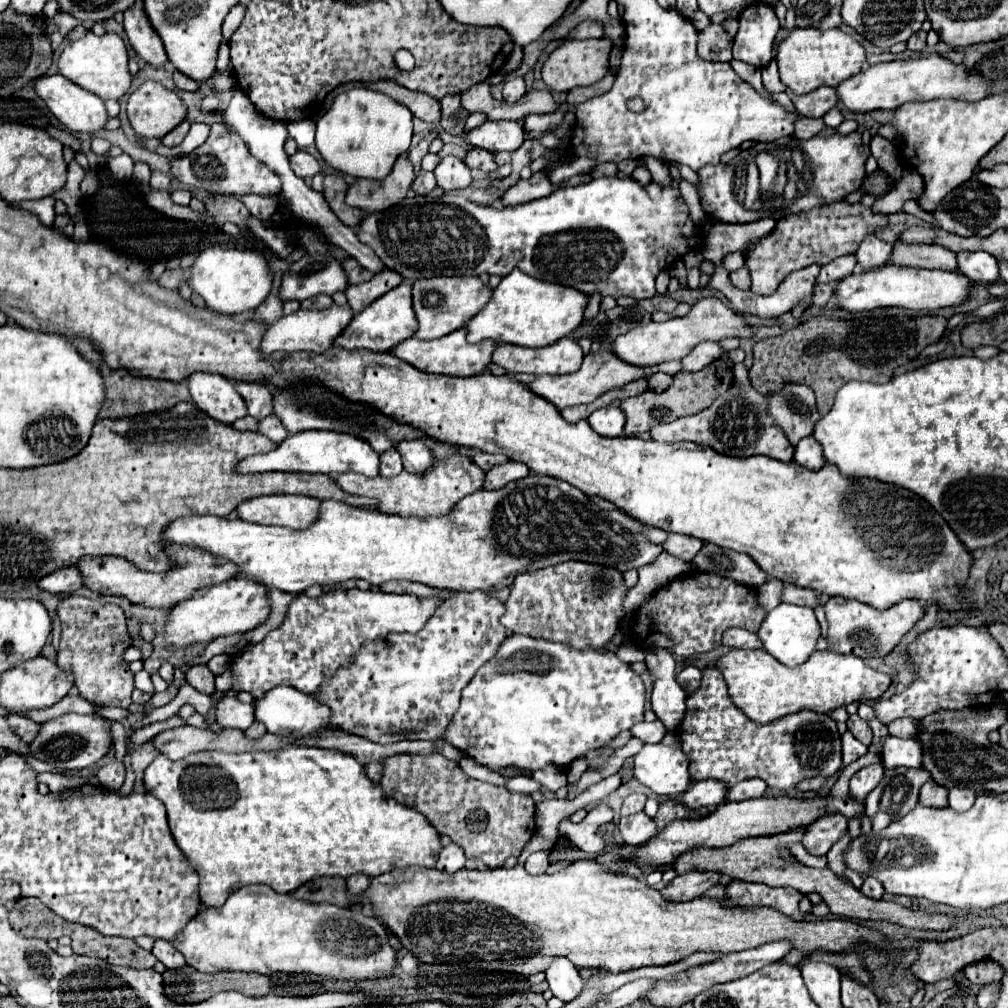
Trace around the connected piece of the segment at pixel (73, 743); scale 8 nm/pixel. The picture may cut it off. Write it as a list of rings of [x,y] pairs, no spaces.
[[[67,712],[41,724],[39,734],[29,744],[29,754],[43,762],[53,762],[59,766],[67,764],[67,768],[87,768],[107,754],[109,744],[111,734],[107,732],[107,722],[103,722],[101,718]]]

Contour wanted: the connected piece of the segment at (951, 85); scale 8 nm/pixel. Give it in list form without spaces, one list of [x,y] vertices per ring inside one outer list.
[[[923,54],[921,58],[895,60],[873,64],[867,70],[841,82],[837,88],[837,98],[851,112],[871,112],[871,110],[895,110],[899,104],[909,100],[933,100],[933,98],[961,98],[979,100],[983,96],[983,80],[979,76],[967,76],[963,66],[945,60],[939,54]]]

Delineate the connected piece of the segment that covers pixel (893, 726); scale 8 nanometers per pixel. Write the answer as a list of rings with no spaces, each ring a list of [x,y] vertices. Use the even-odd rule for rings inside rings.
[[[903,718],[903,720],[893,720],[887,724],[889,734],[899,736],[899,738],[911,738],[915,734],[915,720]]]

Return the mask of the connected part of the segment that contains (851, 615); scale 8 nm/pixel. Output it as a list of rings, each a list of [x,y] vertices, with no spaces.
[[[833,596],[825,604],[825,616],[829,624],[829,630],[827,630],[829,650],[839,652],[839,654],[855,654],[859,658],[875,658],[875,656],[889,654],[899,644],[903,634],[913,628],[915,620],[923,616],[923,612],[925,610],[915,600],[901,600],[901,604],[895,604],[879,612],[863,602]]]

